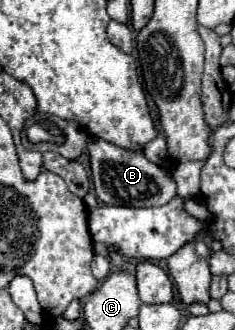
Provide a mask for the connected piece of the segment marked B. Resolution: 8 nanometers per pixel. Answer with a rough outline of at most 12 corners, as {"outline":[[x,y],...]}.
{"outline":[[90,139],[96,195],[106,205],[154,207],[176,185],[142,151]]}

